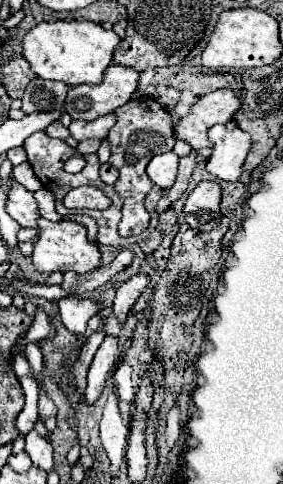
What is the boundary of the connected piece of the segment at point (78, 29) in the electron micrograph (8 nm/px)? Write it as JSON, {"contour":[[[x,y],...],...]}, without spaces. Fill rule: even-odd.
{"contour":[[[57,20],[41,22],[23,38],[23,56],[31,64],[31,70],[45,80],[61,80],[69,86],[99,84],[107,66],[113,60],[113,52],[119,44],[119,36],[113,30],[105,30],[101,24],[87,20]]]}

